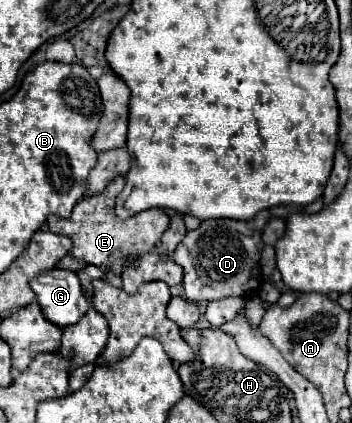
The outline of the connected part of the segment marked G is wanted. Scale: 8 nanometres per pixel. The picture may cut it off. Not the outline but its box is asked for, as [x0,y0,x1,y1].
[29,269,91,327]

